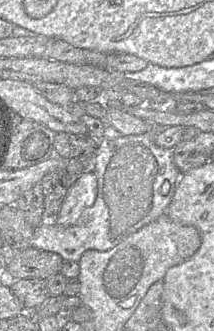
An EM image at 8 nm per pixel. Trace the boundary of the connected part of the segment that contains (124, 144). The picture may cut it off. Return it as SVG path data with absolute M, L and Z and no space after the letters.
M153 127L152 131L139 135L109 133L100 139L97 151L92 157L92 171L97 178L97 196L94 204L86 208L71 226L64 227L53 220L44 220L35 227L31 246L57 253L63 260L79 262L85 251L108 251L132 233L166 214L182 173L173 162L173 150L159 147L154 142L155 132L158 130Z

